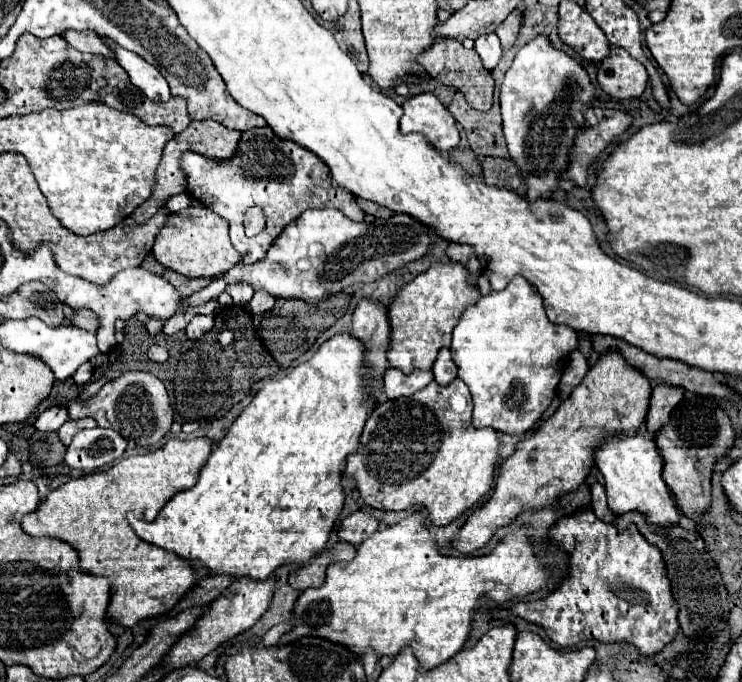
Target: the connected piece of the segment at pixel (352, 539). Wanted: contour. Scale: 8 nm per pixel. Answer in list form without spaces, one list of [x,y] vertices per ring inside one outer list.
[[[355,512],[351,516],[347,516],[341,526],[339,526],[339,536],[353,544],[353,546],[359,546],[363,540],[367,540],[375,530],[379,528],[379,520],[375,520],[373,514],[369,512]]]

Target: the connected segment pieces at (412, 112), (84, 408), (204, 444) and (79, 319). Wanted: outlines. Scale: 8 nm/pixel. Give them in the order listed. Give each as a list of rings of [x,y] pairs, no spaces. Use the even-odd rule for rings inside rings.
[[[417,94],[405,100],[399,130],[421,132],[439,152],[451,152],[459,144],[459,130],[451,112],[431,94]]]
[[[127,372],[119,376],[117,380],[107,382],[89,404],[81,404],[79,400],[71,402],[67,406],[69,418],[81,418],[81,416],[93,416],[101,428],[111,428],[119,432],[127,442],[133,442],[137,446],[155,446],[159,440],[171,430],[173,424],[173,410],[167,402],[167,390],[163,382],[145,372]]]
[[[169,438],[167,444],[155,452],[149,452],[143,456],[129,456],[105,472],[95,472],[95,474],[81,476],[77,480],[69,480],[61,488],[53,490],[33,514],[27,514],[21,522],[21,526],[31,536],[55,536],[59,540],[69,542],[79,552],[79,560],[81,560],[79,566],[83,572],[101,574],[111,580],[113,594],[111,594],[111,604],[107,610],[109,618],[117,620],[123,626],[133,626],[139,620],[167,614],[201,578],[209,576],[209,572],[207,572],[207,568],[203,568],[199,564],[193,566],[189,560],[183,560],[175,552],[169,552],[165,548],[159,548],[155,544],[141,540],[133,532],[133,528],[127,520],[127,512],[133,512],[135,516],[147,520],[147,522],[155,520],[157,514],[163,510],[163,506],[177,492],[193,488],[197,484],[199,472],[205,466],[211,450],[213,450],[211,438],[193,438],[193,440]]]
[[[77,310],[71,322],[73,322],[73,326],[77,326],[77,328],[97,332],[101,318],[99,318],[95,312],[91,312],[91,310]]]

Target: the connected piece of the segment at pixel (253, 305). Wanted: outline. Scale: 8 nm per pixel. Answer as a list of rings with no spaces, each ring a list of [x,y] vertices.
[[[255,292],[253,300],[249,302],[249,310],[253,314],[263,314],[263,312],[271,310],[273,304],[275,304],[275,298],[273,296],[269,296],[267,292]]]

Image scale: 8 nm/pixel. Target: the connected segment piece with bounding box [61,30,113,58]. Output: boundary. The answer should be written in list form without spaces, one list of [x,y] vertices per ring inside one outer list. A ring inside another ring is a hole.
[[[67,30],[61,34],[61,38],[67,40],[69,46],[77,48],[79,52],[91,52],[91,54],[101,54],[101,56],[109,56],[113,58],[113,52],[109,52],[107,44],[101,40],[101,36],[97,36],[95,32],[91,30],[83,30],[83,32],[77,32],[77,30]]]

